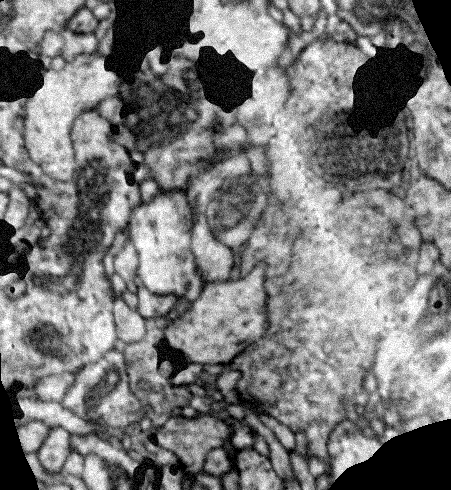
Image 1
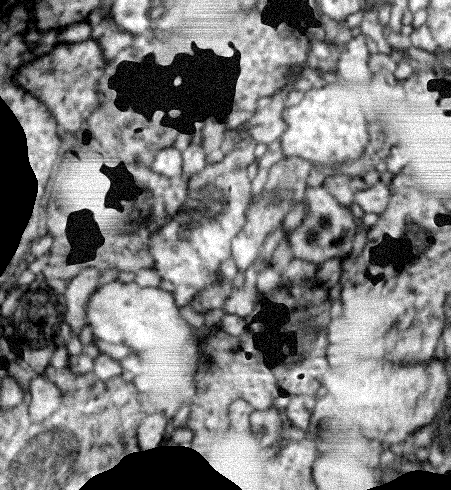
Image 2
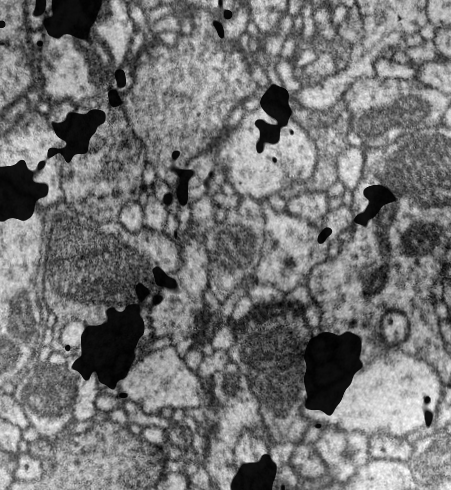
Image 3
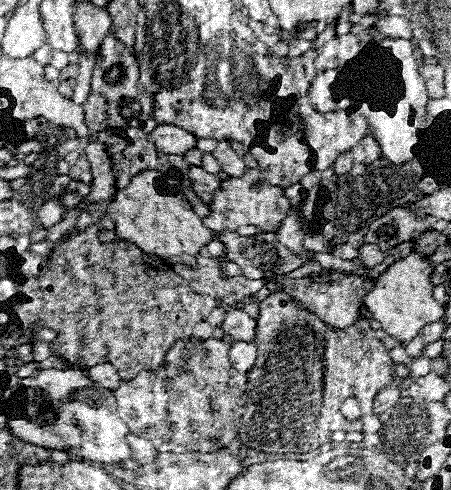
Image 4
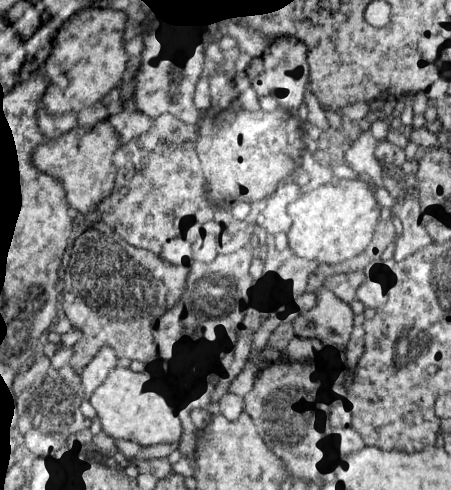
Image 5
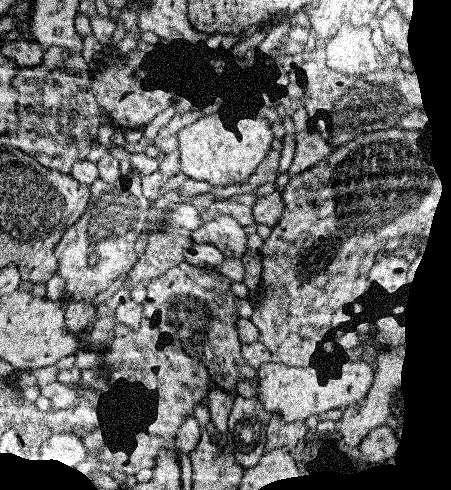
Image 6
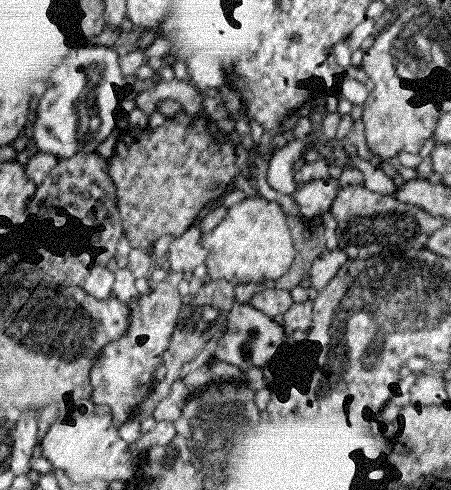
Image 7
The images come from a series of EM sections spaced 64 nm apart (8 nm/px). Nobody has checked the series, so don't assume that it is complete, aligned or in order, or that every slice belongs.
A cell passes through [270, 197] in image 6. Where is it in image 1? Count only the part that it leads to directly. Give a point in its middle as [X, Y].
[126, 264]

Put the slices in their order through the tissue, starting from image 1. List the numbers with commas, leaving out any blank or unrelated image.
1, 4, 3, 7, 2, 5, 6

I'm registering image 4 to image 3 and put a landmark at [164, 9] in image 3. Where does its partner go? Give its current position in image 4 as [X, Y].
[23, 344]

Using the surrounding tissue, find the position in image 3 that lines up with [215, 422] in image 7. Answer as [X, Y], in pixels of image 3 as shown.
[268, 348]

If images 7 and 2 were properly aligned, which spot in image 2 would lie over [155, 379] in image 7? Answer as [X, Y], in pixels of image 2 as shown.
[223, 270]

